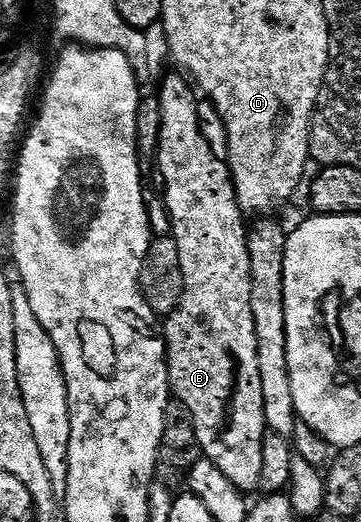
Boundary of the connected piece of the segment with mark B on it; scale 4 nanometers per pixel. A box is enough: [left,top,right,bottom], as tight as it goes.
[155,74,267,492]

